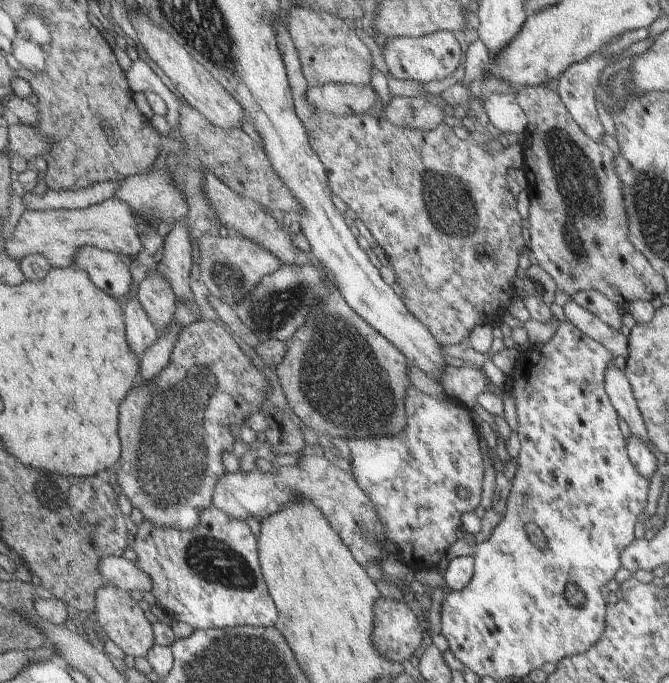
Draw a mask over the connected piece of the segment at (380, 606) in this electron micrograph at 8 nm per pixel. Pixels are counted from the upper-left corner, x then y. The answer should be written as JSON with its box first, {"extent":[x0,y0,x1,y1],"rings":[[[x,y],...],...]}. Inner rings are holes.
{"extent":[373,597,426,662],"rings":[[[386,597],[377,602],[375,618],[373,618],[373,642],[381,655],[385,655],[391,662],[403,662],[419,648],[421,640],[426,640],[426,638],[421,638],[419,622],[417,622],[415,614],[411,612],[409,604],[403,600]]]}

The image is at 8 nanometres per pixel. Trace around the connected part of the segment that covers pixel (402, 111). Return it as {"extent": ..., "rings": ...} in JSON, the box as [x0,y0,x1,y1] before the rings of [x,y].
{"extent":[384,96,447,131],"rings":[[[398,96],[387,104],[384,116],[390,123],[422,131],[431,130],[447,118],[438,105],[421,97]]]}

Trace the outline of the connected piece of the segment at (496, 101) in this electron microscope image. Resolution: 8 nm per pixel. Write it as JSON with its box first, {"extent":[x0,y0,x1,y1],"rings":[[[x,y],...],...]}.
{"extent":[483,93,526,134],"rings":[[[488,93],[483,97],[487,118],[499,132],[519,134],[526,128],[526,116],[513,95]]]}

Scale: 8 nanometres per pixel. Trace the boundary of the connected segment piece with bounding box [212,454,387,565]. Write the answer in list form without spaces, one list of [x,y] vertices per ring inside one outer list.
[[[303,454],[300,455],[296,466],[277,466],[272,473],[260,474],[253,468],[248,474],[241,474],[238,471],[223,474],[215,485],[212,505],[242,521],[246,516],[253,516],[261,522],[270,514],[277,513],[279,508],[287,505],[287,502],[291,504],[299,499],[309,499],[318,507],[327,522],[335,524],[335,530],[339,530],[339,538],[343,538],[343,542],[361,565],[377,564],[376,560],[386,557],[387,553],[368,545],[367,538],[363,538],[363,532],[371,531],[377,542],[386,539],[381,518],[367,494],[359,488],[353,476],[345,469],[332,465],[326,458],[307,458]]]

